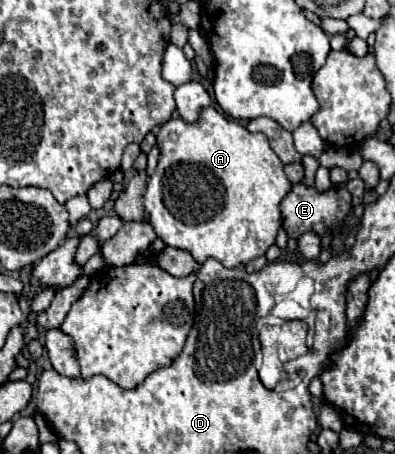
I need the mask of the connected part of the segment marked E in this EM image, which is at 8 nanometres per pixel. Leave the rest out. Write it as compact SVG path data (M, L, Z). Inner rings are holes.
M297 184L297 186L293 186L289 196L281 204L283 228L287 230L287 236L291 236L291 238L299 238L305 232L317 232L323 236L331 228L339 230L341 220L347 216L349 208L351 208L349 192L345 192L345 186L339 190L329 188L325 194L319 194L315 188L307 188L305 184Z

